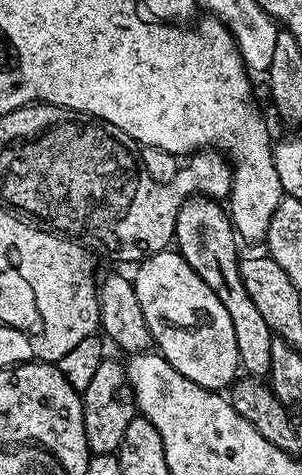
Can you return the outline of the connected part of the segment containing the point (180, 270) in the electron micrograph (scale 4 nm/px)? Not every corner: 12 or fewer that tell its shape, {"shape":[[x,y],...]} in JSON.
{"shape":[[178,251],[134,284],[160,356],[227,390],[240,356],[218,295]]}

